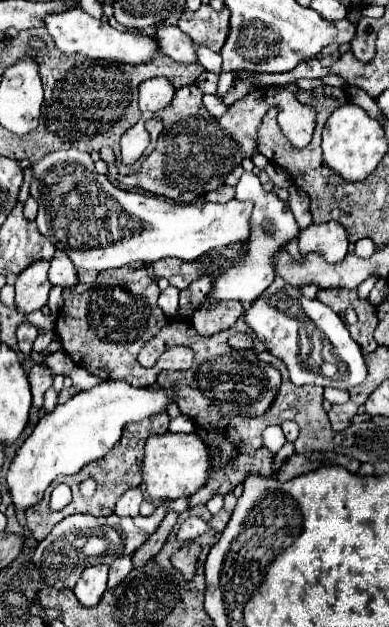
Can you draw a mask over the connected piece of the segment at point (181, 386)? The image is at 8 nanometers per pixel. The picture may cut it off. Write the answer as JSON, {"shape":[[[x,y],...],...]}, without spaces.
{"shape":[[[243,315],[234,327],[230,327],[228,331],[222,331],[218,335],[212,335],[210,339],[204,339],[202,335],[198,335],[191,325],[186,325],[187,327],[180,325],[178,319],[170,319],[167,325],[160,330],[154,341],[148,341],[142,347],[138,361],[146,367],[152,367],[168,346],[187,345],[190,349],[194,349],[192,367],[186,371],[162,371],[158,375],[158,385],[160,387],[172,385],[176,389],[176,399],[178,399],[176,403],[178,403],[180,411],[186,413],[188,417],[192,417],[200,429],[202,427],[224,429],[228,425],[228,421],[236,415],[260,417],[268,411],[268,407],[272,405],[272,401],[280,389],[280,373],[274,367],[270,367],[268,363],[260,363],[256,359],[256,355],[248,355],[246,351],[228,347],[228,337],[234,335],[236,331],[244,331],[244,333],[252,335],[254,351],[256,353],[264,351],[256,334],[246,325]]]}

